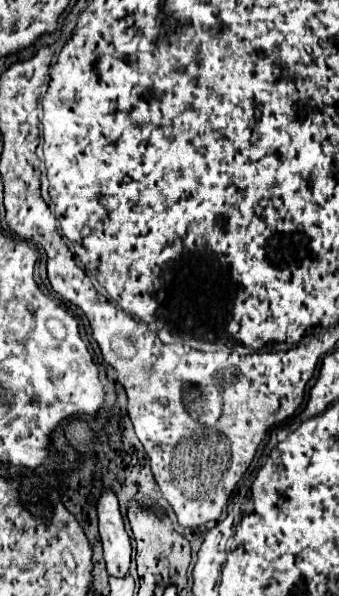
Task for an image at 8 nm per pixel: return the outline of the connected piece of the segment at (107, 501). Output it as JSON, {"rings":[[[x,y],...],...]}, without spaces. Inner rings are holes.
{"rings":[[[106,491],[98,503],[100,539],[104,545],[104,561],[108,575],[124,577],[130,569],[130,539],[124,531],[124,521],[118,511],[118,499]]]}

